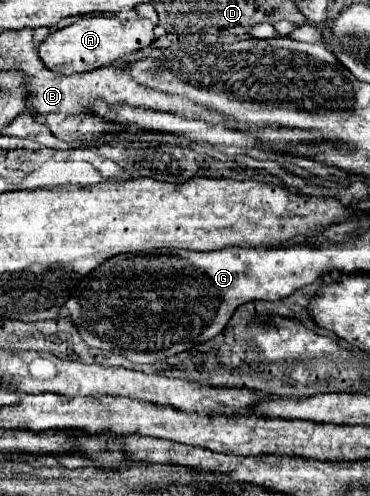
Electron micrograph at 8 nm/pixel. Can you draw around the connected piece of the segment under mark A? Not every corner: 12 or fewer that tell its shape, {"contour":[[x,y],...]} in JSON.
{"contour":[[80,18],[38,56],[60,74],[90,72],[150,46],[150,20]]}

